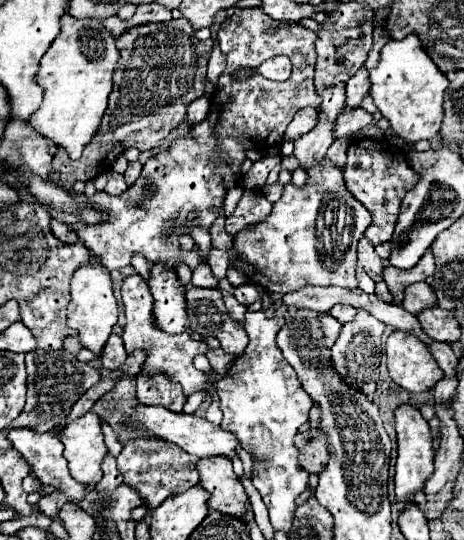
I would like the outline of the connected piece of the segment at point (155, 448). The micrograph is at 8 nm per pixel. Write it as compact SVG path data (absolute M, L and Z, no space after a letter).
M141 436L135 440L129 440L121 454L117 456L119 472L123 474L123 482L137 490L137 494L143 500L143 506L147 512L157 508L169 494L181 494L193 486L199 484L199 472L195 468L197 456L187 454L185 450L177 448L177 444L169 444L167 440L155 438L155 436Z

